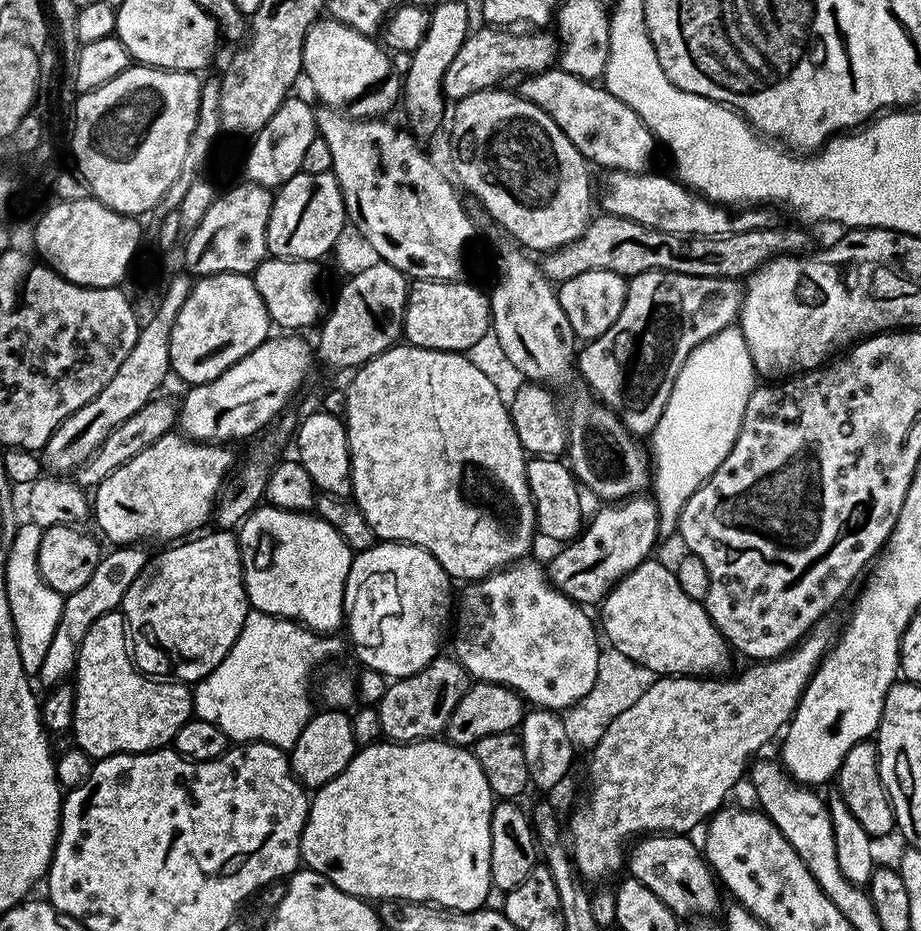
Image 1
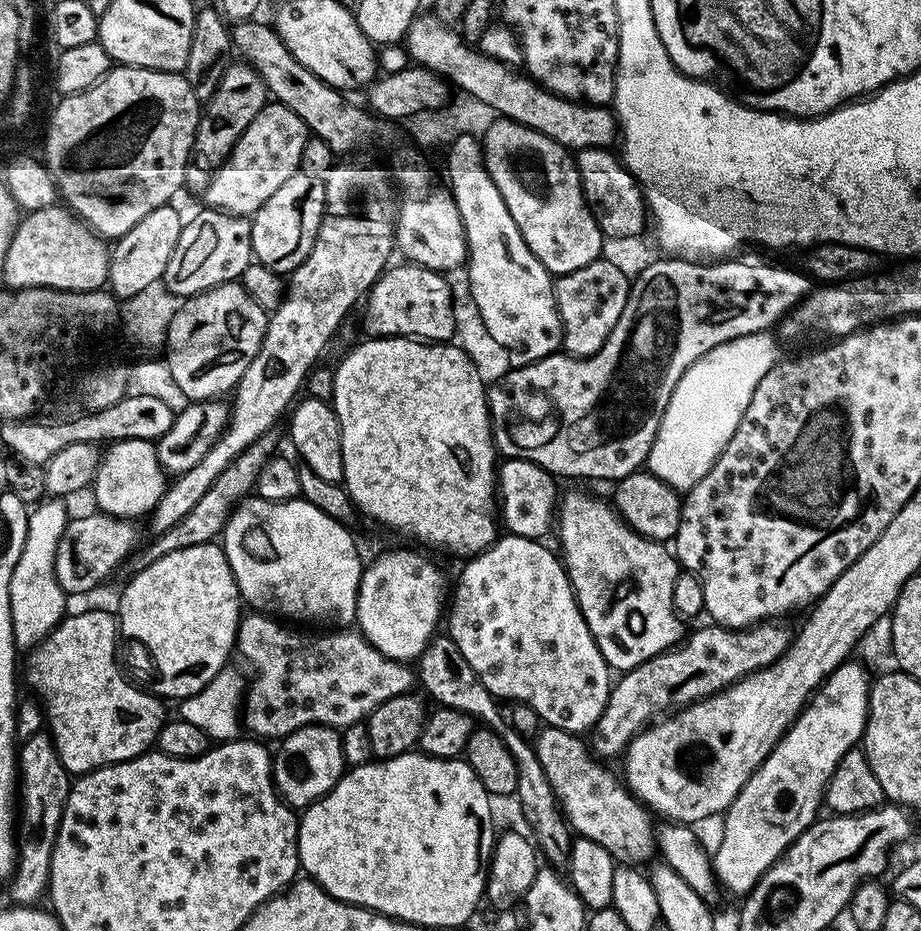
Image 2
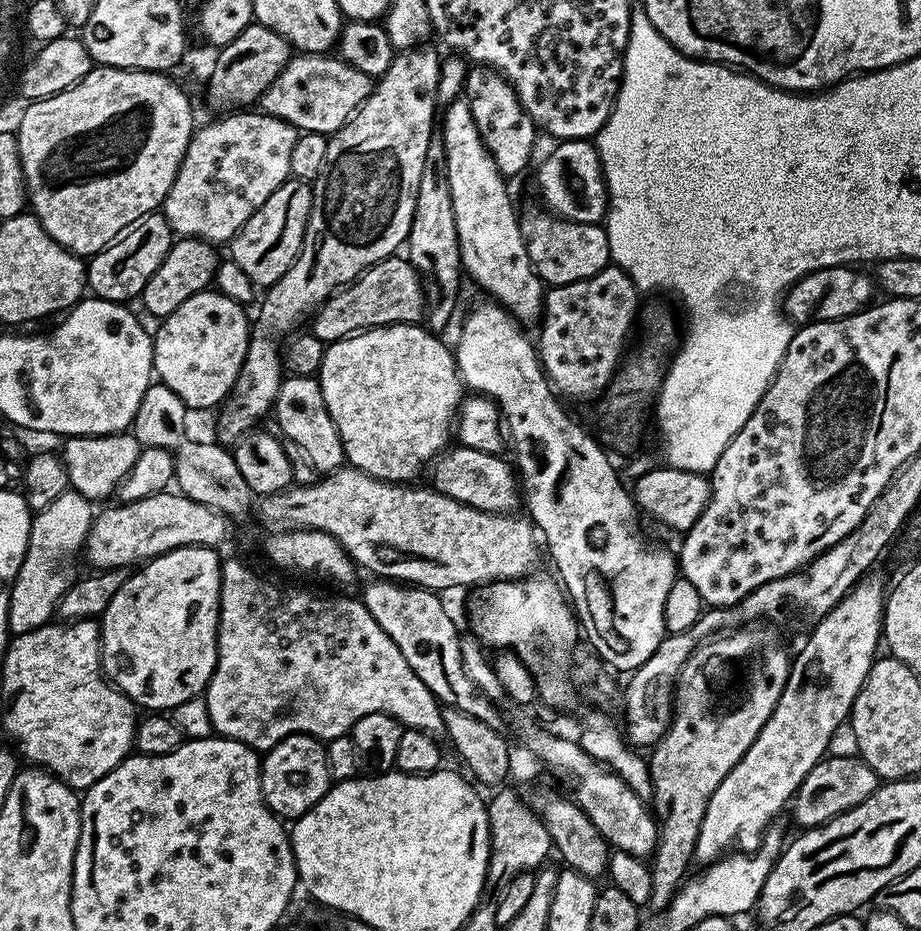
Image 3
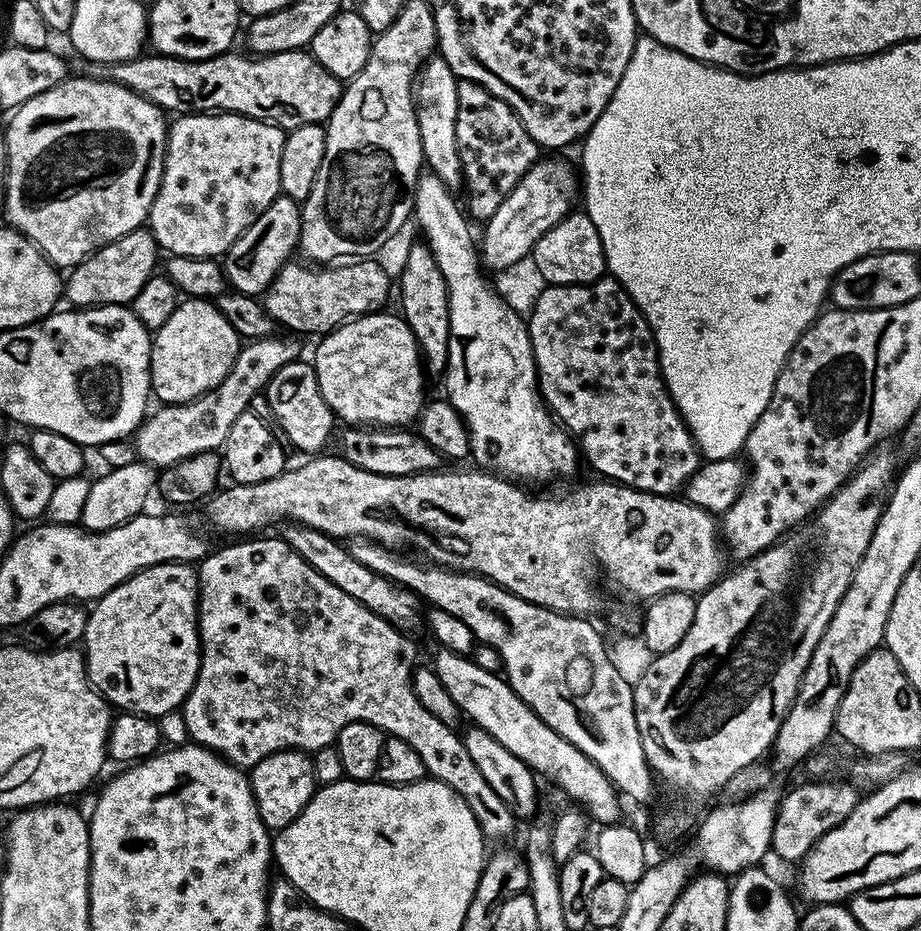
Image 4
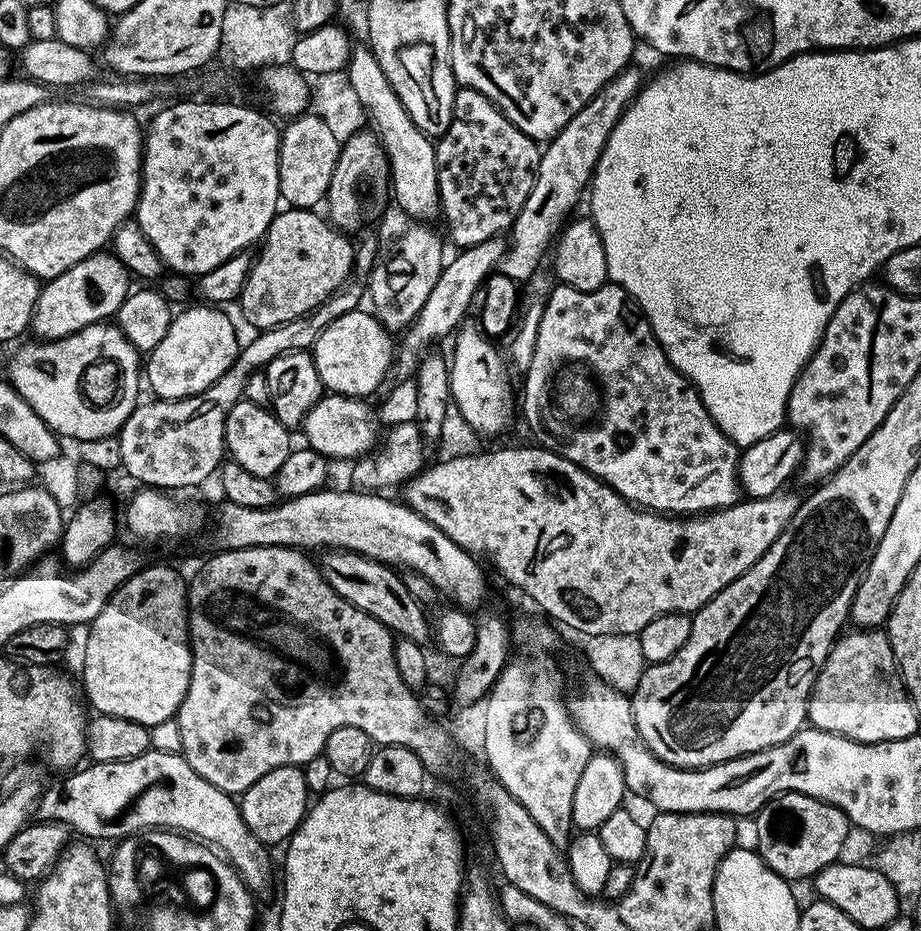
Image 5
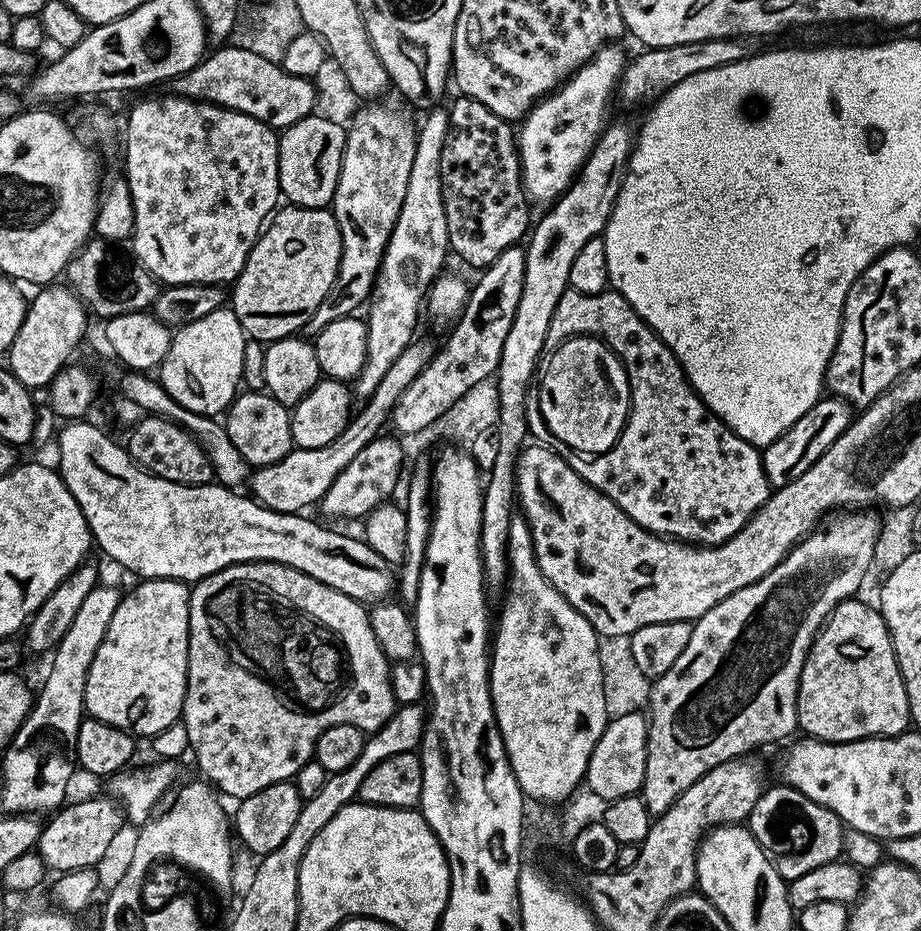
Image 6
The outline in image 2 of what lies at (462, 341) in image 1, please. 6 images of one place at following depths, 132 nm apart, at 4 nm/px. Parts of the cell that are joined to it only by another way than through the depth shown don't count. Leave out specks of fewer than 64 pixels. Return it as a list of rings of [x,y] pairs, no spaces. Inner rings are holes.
[[[399,263],[385,268],[366,293],[364,328],[368,332],[365,333],[372,338],[410,336],[429,342],[451,341],[455,334],[455,306],[445,277],[421,264]]]

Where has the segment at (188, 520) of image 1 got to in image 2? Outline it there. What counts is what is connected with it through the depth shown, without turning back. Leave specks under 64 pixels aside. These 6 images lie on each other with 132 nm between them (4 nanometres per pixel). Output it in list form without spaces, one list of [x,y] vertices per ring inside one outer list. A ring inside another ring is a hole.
[[[118,440],[103,449],[90,492],[96,495],[96,504],[100,507],[97,509],[103,515],[132,520],[136,516],[147,517],[162,498],[165,487],[166,473],[158,462],[155,443],[150,440]]]

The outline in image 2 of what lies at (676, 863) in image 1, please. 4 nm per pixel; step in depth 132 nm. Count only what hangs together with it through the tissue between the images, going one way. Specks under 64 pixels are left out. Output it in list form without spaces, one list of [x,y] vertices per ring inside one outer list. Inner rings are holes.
[[[547,726],[541,727],[534,736],[538,762],[542,762],[542,770],[546,770],[546,778],[560,804],[560,811],[568,821],[568,827],[577,837],[604,846],[621,865],[640,866],[643,860],[651,861],[652,852],[654,856],[658,848],[658,836],[654,824],[652,828],[653,817],[649,809],[632,795],[617,773],[616,777],[610,769],[603,768],[593,749],[580,740],[575,732]]]

